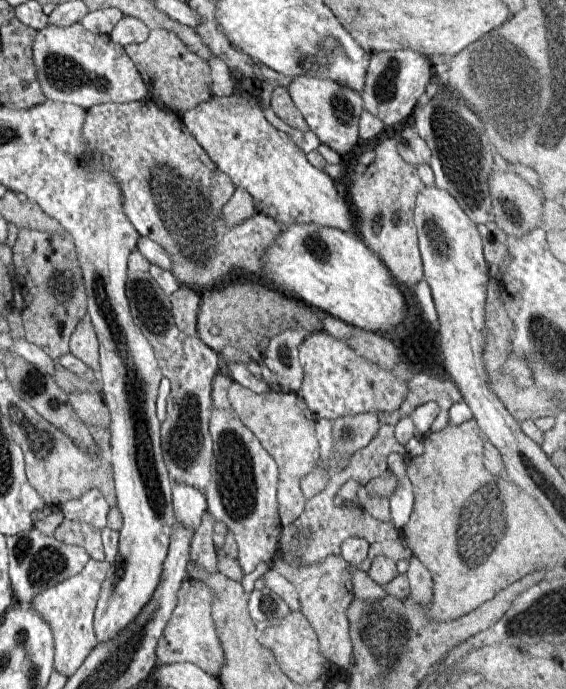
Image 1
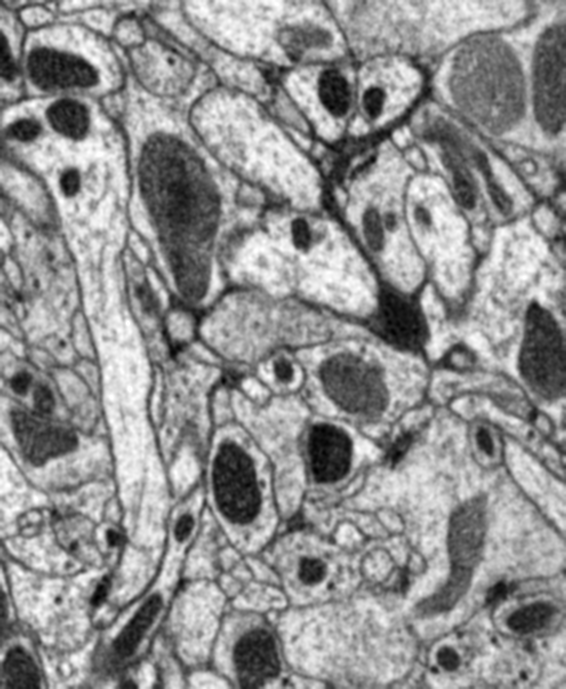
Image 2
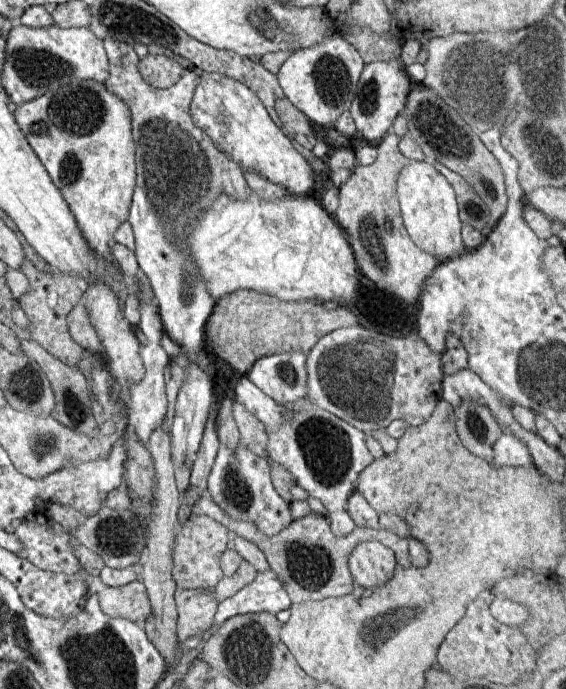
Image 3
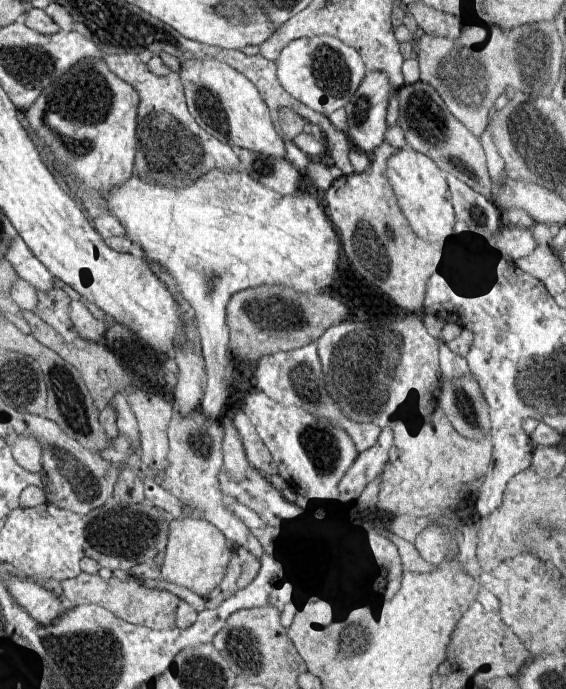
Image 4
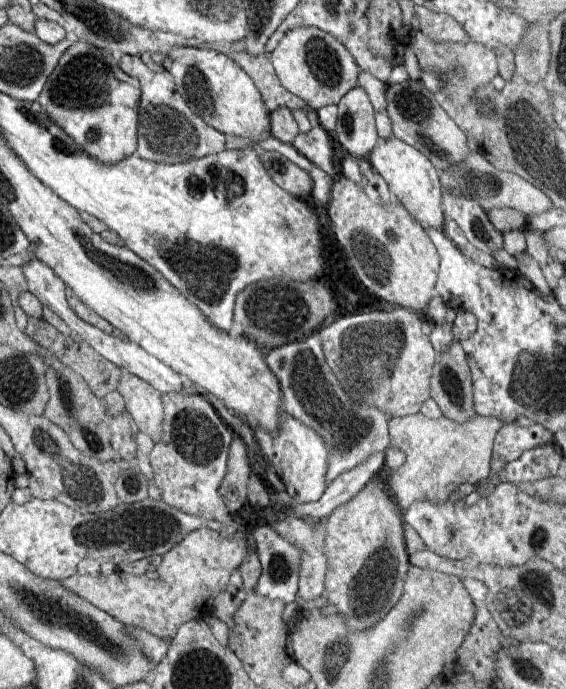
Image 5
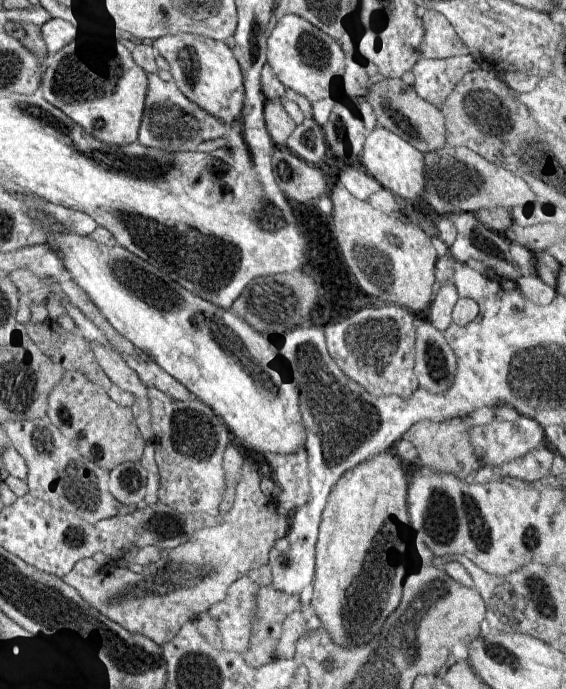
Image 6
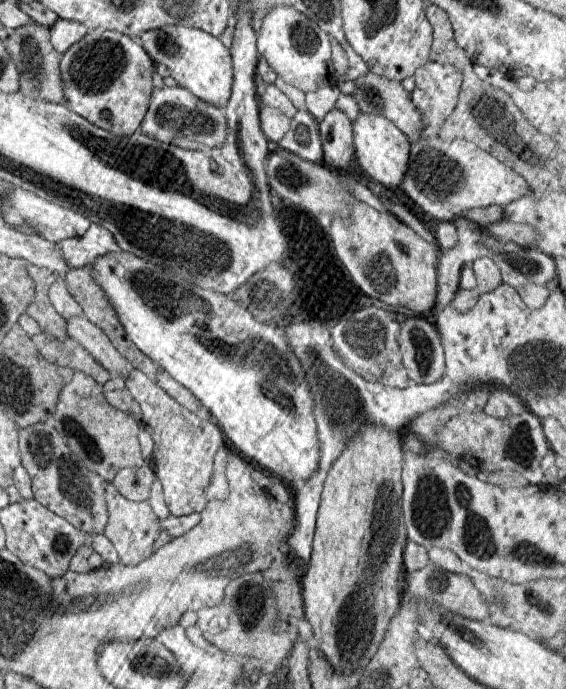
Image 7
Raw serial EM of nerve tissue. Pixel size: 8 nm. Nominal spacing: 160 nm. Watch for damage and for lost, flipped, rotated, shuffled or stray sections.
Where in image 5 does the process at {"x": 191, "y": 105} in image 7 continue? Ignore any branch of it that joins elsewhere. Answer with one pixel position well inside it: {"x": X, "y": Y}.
{"x": 169, "y": 132}

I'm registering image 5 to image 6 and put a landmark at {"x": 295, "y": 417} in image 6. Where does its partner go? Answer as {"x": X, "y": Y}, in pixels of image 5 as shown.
{"x": 295, "y": 417}

